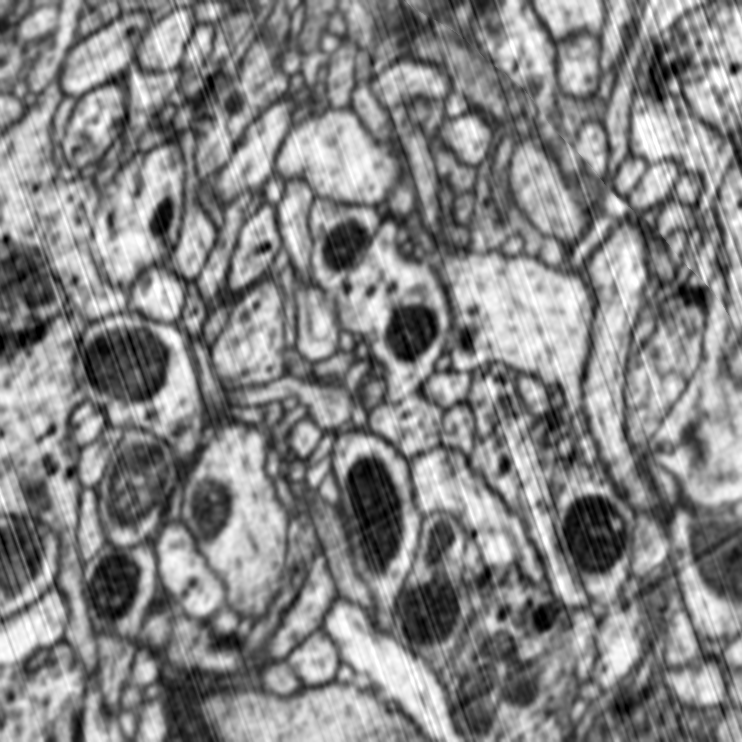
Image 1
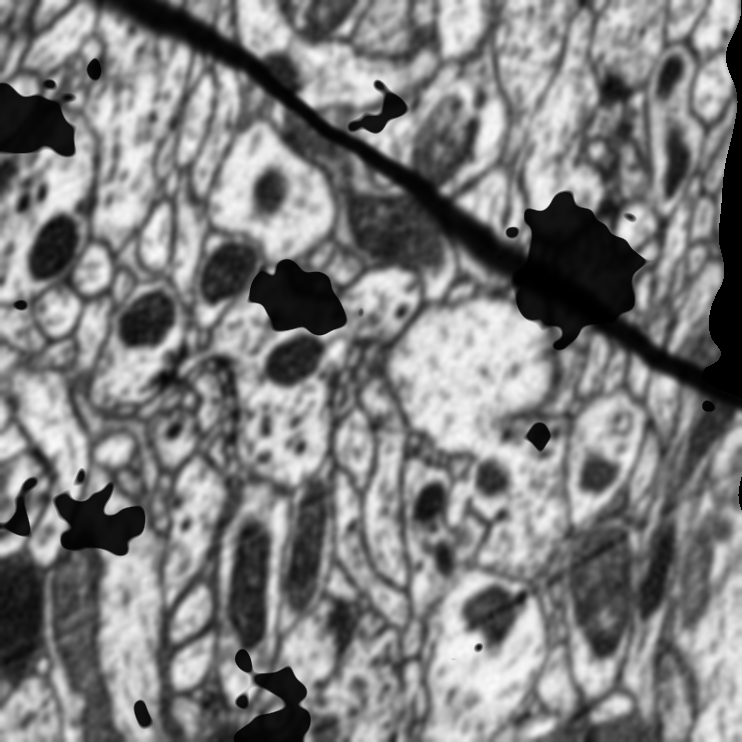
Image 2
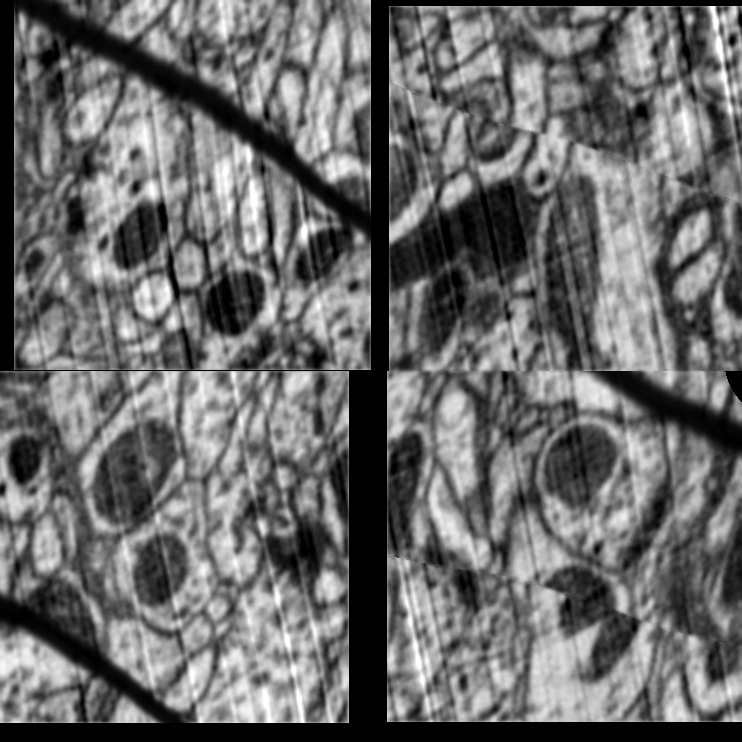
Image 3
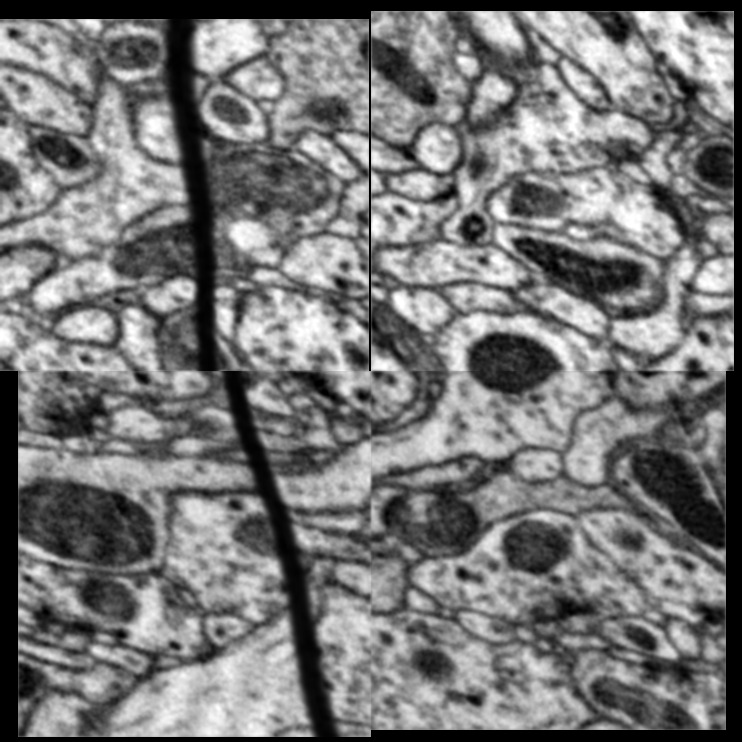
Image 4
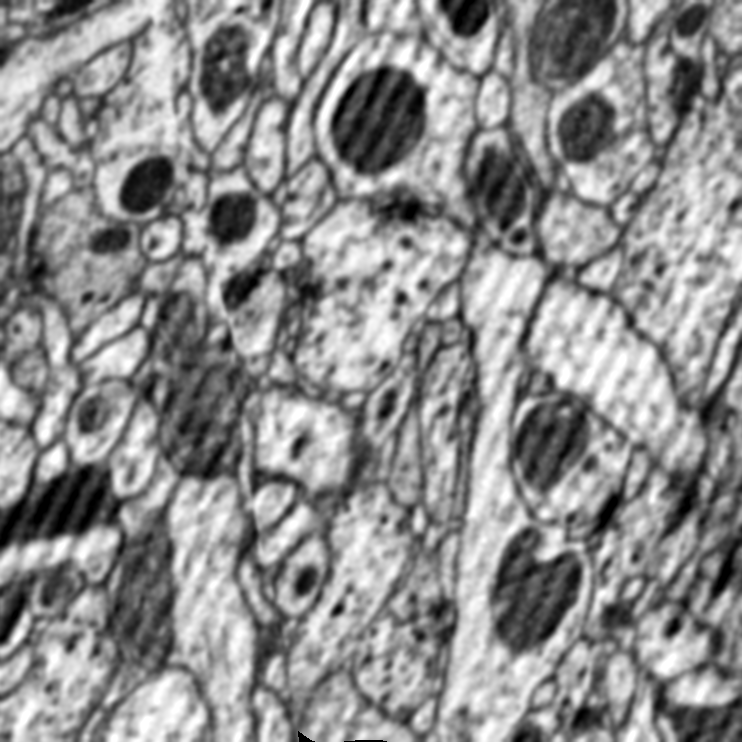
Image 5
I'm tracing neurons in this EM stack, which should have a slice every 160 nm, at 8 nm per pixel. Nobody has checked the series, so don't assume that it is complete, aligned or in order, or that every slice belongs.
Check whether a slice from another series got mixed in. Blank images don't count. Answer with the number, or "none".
none

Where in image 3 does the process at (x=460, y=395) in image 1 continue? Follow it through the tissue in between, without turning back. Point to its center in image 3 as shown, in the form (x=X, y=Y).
(x=455, y=415)

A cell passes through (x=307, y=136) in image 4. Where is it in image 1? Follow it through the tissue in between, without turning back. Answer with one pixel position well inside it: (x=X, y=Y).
(x=95, y=457)

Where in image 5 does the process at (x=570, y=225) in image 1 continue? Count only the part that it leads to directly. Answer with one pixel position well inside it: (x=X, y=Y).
(x=572, y=232)

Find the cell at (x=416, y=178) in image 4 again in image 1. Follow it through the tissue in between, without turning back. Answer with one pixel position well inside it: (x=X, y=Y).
(x=199, y=233)

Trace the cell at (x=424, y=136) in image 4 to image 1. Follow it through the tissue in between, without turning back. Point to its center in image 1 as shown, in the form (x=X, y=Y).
(x=160, y=293)

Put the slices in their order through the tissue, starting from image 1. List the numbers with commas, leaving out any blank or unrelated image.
1, 2, 3, 5, 4

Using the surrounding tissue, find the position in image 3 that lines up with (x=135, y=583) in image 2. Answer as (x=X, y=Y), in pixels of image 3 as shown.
(x=630, y=206)

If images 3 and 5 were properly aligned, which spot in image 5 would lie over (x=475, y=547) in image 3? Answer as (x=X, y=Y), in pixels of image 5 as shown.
(x=449, y=499)

